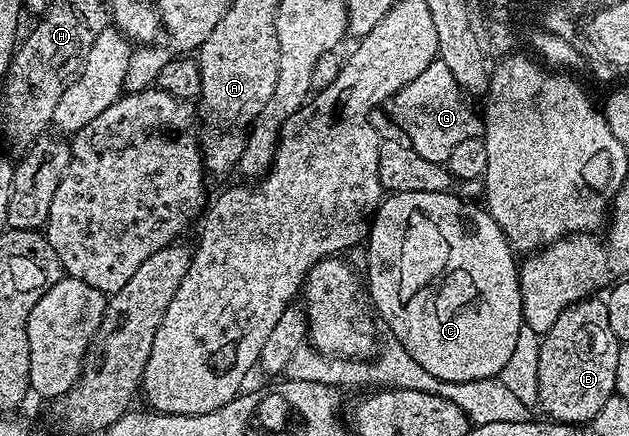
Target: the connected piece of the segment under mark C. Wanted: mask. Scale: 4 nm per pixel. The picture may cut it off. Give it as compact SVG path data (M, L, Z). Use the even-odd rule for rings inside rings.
M440 191L439 193L389 193L382 198L381 203L377 207L377 212L373 214L373 222L369 225L369 234L367 236L367 248L369 247L369 279L367 275L367 290L372 303L375 308L376 314L379 316L380 322L386 323L389 326L388 334L392 338L401 343L403 349L407 351L427 371L431 373L432 377L437 377L439 381L449 382L467 382L467 381L479 381L480 378L491 378L493 376L500 376L501 370L504 365L510 360L511 353L514 352L515 341L518 340L519 329L523 324L521 318L521 277L519 274L519 263L515 258L515 252L510 247L507 237L503 233L503 229L499 229L497 222L489 215L488 210L484 206L478 205L476 202L468 199L462 199L456 193L450 193L449 191Z

